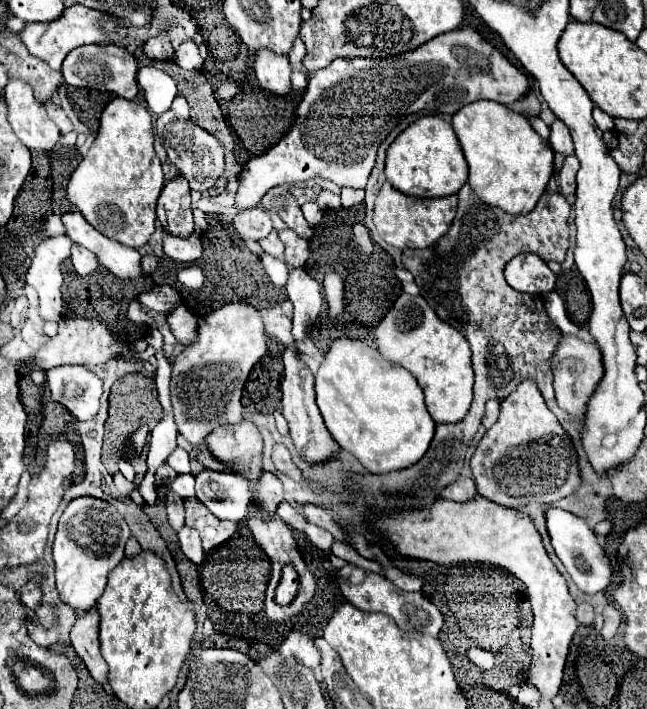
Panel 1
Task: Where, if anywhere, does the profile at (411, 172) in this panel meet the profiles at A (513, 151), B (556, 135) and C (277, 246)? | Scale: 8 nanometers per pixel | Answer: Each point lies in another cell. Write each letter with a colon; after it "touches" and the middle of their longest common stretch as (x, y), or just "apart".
A: touches (461, 149)
B: apart
C: apart

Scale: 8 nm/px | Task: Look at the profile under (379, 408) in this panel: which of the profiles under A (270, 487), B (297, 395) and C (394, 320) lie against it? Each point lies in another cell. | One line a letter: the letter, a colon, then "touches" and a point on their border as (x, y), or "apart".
A: apart
B: touches (322, 416)
C: touches (415, 380)

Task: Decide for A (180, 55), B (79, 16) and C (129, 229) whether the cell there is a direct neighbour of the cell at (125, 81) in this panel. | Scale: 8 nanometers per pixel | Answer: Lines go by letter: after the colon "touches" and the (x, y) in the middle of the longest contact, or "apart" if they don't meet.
A: apart
B: touches (85, 44)
C: touches (124, 98)

